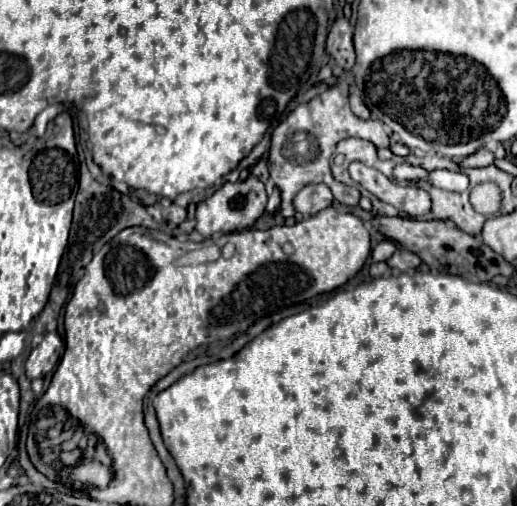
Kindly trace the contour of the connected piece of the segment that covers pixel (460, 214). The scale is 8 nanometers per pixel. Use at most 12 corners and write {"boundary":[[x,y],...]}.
{"boundary":[[410,181],[430,193],[426,219],[456,223],[478,235],[486,221],[472,211],[470,189],[462,193],[436,189],[426,181]]}

